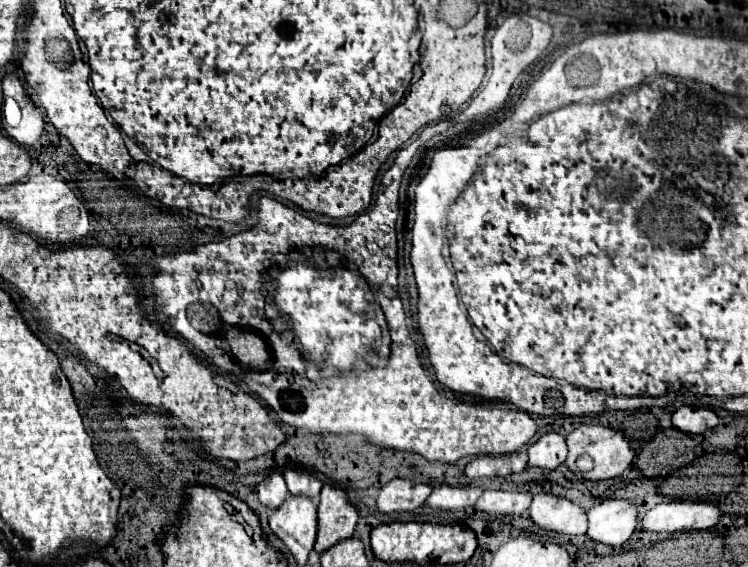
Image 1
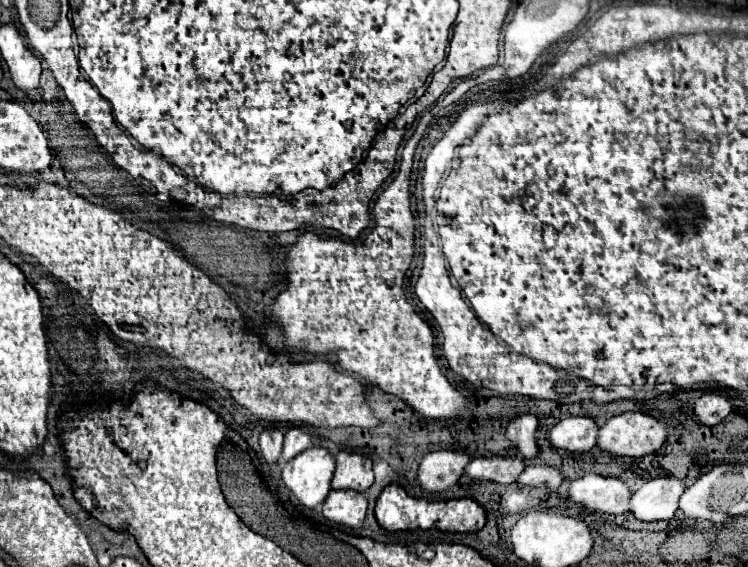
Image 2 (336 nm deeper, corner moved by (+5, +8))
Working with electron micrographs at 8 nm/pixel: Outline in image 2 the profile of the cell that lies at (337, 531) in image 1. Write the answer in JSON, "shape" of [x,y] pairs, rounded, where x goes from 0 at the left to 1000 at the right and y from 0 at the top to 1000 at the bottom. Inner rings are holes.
{"shape":[[[455,795],[449,802],[449,831],[444,841],[447,866],[489,869],[500,852],[497,813],[481,799]]]}

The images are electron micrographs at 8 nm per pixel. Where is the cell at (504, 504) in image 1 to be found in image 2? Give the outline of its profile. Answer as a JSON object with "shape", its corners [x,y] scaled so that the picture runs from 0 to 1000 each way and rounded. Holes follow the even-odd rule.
{"shape":[[[717,820],[717,824],[703,824],[698,838],[690,845],[693,859],[733,859],[733,862],[746,862],[751,852],[751,834],[743,824],[735,820]]]}

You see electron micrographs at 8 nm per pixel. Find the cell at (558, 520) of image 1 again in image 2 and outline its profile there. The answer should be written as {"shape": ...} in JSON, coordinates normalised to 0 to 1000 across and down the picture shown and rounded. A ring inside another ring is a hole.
{"shape":[[[794,834],[762,848],[757,866],[757,877],[765,887],[773,887],[791,901],[818,905],[818,908],[840,901],[842,873],[845,873],[842,862],[829,845],[805,841]]]}

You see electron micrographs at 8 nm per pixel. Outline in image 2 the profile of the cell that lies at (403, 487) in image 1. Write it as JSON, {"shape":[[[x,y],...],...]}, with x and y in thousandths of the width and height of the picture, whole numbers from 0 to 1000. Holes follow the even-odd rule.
{"shape":[[[578,795],[564,810],[559,824],[559,855],[572,869],[594,866],[615,845],[626,813],[626,802],[610,795]]]}

